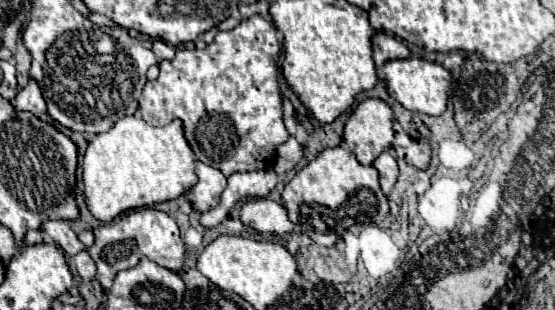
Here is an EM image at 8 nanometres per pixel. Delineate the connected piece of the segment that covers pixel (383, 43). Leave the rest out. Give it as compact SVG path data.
M376 33L372 37L372 53L379 79L384 78L383 65L388 59L404 59L410 55L408 47L402 41L386 33Z

